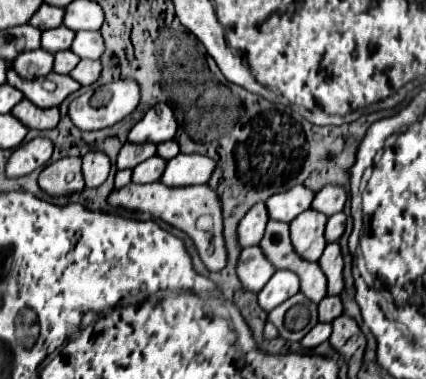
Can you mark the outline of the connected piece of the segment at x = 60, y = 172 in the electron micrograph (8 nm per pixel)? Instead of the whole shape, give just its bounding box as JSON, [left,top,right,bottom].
[39,157,83,197]

